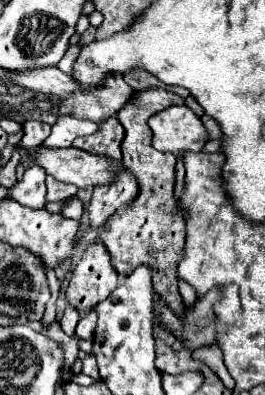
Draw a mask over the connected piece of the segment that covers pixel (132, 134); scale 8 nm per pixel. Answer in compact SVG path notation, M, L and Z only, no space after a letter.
M153 87L137 91L131 97L131 101L121 109L121 113L117 113L125 129L125 139L121 143L123 165L137 177L141 193L137 195L137 203L133 203L129 209L123 209L121 213L115 213L109 219L107 229L99 233L99 239L107 245L113 257L113 265L117 265L119 273L129 275L137 265L143 263L151 265L151 269L155 271L153 275L155 293L163 295L171 309L175 309L177 313L183 311L183 299L177 289L177 265L181 261L185 245L185 217L179 211L179 199L175 197L177 155L161 153L151 145L153 131L149 129L149 119L171 105L183 103L185 99L181 95Z

